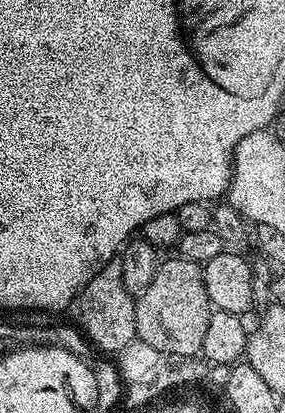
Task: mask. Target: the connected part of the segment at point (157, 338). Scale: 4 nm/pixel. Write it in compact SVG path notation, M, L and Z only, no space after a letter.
M170 257L166 263L165 260L158 262L157 272L155 278L151 280L151 285L147 285L147 289L143 289L143 293L136 296L136 300L135 329L137 338L147 341L147 345L151 345L151 349L160 351L162 356L187 357L183 355L195 355L197 357L201 355L207 321L211 321L211 313L215 310L207 297L207 285L203 281L202 264L176 257Z

